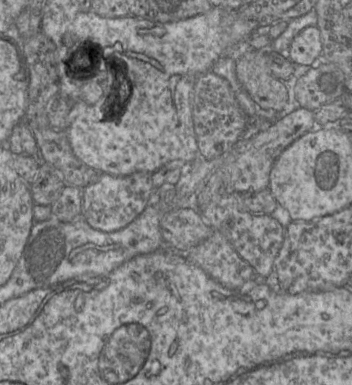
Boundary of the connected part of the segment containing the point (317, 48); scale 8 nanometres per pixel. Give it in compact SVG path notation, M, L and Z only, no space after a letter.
M317 26L304 28L292 40L287 55L295 65L311 66L321 60L322 41Z

